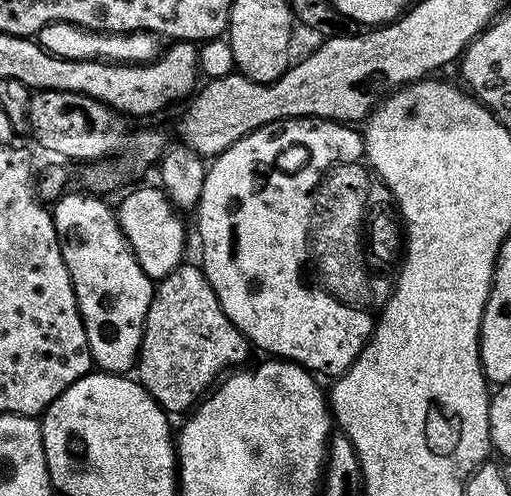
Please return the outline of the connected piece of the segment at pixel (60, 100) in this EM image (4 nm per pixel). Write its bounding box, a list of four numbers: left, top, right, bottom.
[29,90,131,164]

